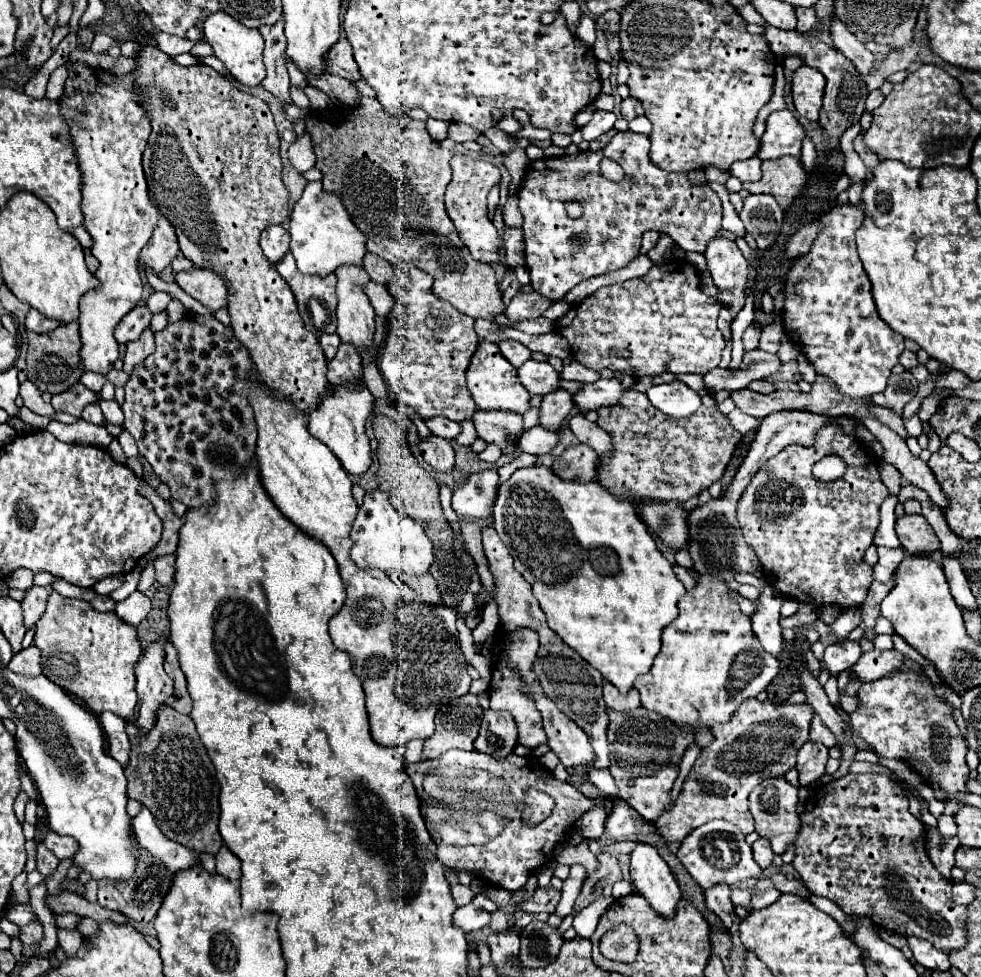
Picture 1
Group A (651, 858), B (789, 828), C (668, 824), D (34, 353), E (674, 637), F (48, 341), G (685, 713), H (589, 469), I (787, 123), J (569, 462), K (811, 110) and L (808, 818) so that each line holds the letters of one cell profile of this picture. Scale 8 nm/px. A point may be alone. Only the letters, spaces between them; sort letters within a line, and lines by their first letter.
A
B
C
D F
E G
H J
I
K
L

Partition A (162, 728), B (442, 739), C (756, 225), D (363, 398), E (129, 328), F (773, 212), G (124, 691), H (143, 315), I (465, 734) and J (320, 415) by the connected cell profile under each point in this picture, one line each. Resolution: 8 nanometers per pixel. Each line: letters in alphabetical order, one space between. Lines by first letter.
A
B I
C F
D J
E H
G

